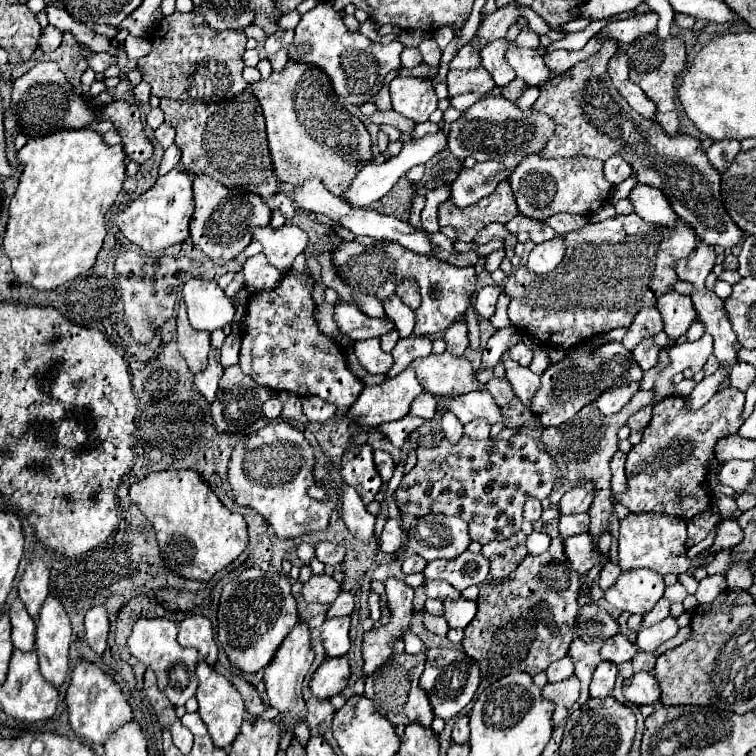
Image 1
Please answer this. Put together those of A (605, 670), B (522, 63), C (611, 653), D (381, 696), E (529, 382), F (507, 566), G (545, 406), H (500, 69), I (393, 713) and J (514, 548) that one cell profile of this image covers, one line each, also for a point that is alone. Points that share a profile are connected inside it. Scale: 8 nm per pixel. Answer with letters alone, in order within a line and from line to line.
A
B
C
D I
E
F J
G
H

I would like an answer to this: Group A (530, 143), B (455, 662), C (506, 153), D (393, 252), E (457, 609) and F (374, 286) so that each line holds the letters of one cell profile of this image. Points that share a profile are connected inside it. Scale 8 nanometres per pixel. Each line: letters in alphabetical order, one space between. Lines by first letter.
A C
B
D F
E

